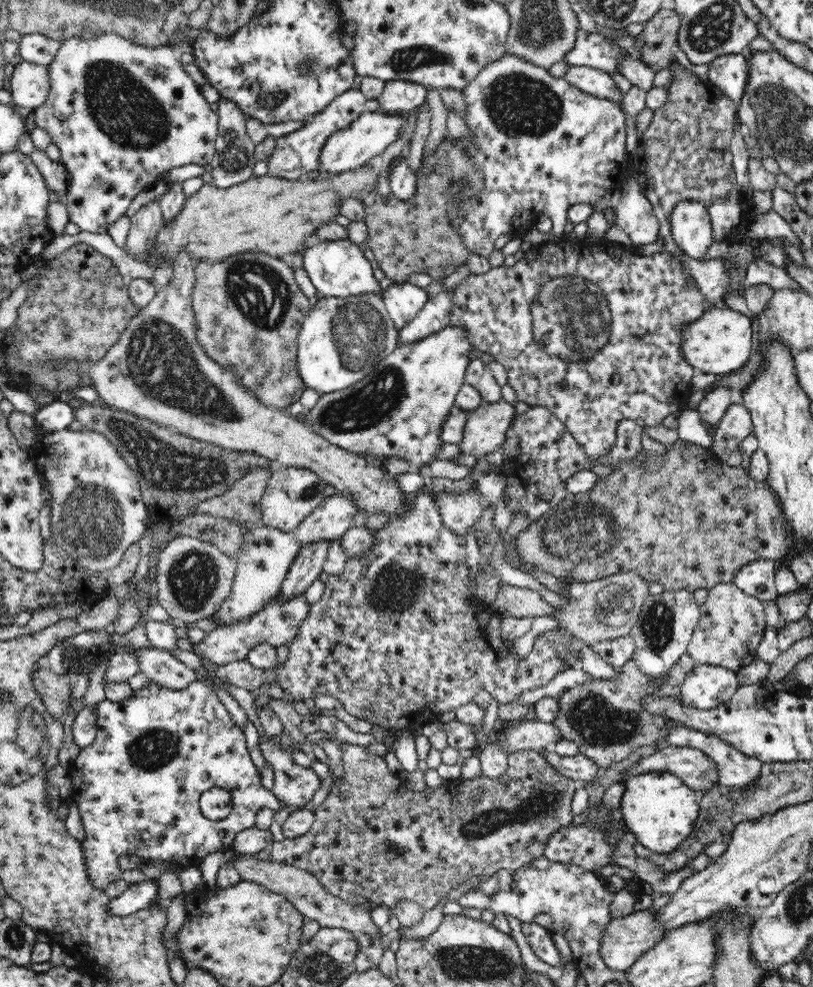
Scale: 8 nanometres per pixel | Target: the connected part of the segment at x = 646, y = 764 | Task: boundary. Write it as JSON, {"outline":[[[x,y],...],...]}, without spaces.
{"outline":[[[661,745],[652,755],[641,757],[635,765],[624,771],[623,784],[636,774],[648,772],[670,773],[680,778],[686,786],[696,790],[710,790],[718,784],[719,773],[715,760],[691,746]]]}

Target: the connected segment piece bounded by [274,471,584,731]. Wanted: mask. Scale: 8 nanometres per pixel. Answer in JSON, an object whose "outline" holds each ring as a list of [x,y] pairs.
{"outline":[[[409,471],[405,474],[400,474],[395,479],[398,486],[406,492],[416,493],[416,500],[414,508],[405,516],[391,519],[382,529],[377,530],[375,535],[375,544],[364,554],[354,556],[354,558],[347,558],[343,571],[338,575],[329,575],[325,582],[325,590],[322,597],[315,603],[310,605],[308,616],[302,620],[298,634],[294,636],[294,640],[289,645],[289,652],[287,660],[284,664],[274,668],[277,673],[277,683],[286,694],[290,694],[295,701],[303,701],[306,698],[316,698],[318,696],[332,696],[341,702],[346,712],[367,720],[372,725],[382,726],[388,730],[401,730],[410,728],[410,726],[421,727],[424,722],[437,720],[439,717],[448,712],[448,710],[455,710],[459,706],[472,702],[475,694],[480,689],[487,690],[494,700],[499,704],[512,702],[523,693],[530,692],[535,688],[546,686],[548,682],[552,681],[559,673],[569,670],[569,666],[564,663],[564,658],[568,656],[566,652],[572,650],[579,650],[584,641],[579,639],[572,632],[567,631],[564,627],[558,626],[552,630],[540,633],[534,639],[532,652],[522,659],[518,659],[516,655],[510,653],[511,640],[502,633],[502,616],[496,609],[490,609],[490,620],[488,620],[488,606],[474,606],[470,599],[470,568],[466,565],[466,551],[465,538],[457,536],[452,533],[446,526],[437,506],[434,504],[432,493],[425,492],[425,480],[420,477],[417,471]]]}

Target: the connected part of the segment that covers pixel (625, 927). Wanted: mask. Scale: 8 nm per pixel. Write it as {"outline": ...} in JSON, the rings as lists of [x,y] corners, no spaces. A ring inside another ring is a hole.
{"outline":[[[648,909],[635,911],[630,916],[616,918],[608,924],[607,930],[601,941],[600,955],[604,964],[609,969],[626,971],[636,960],[642,957],[648,950],[651,950],[658,942],[663,940],[665,930],[657,920],[655,914]]]}

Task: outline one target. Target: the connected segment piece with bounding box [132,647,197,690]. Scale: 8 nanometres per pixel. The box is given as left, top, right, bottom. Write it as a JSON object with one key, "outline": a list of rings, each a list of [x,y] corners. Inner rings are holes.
{"outline":[[[152,648],[132,650],[138,657],[141,672],[154,683],[167,689],[182,690],[192,680],[196,680],[196,672],[190,670],[170,652]]]}

